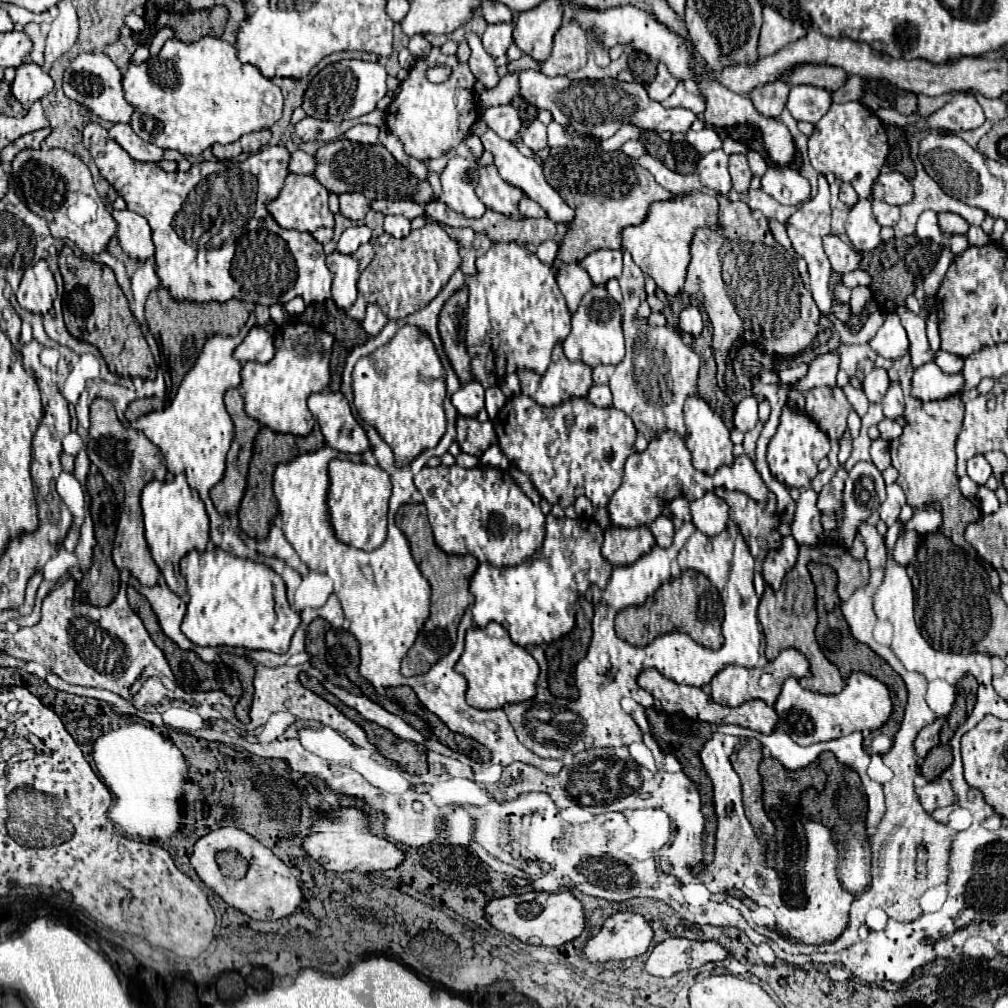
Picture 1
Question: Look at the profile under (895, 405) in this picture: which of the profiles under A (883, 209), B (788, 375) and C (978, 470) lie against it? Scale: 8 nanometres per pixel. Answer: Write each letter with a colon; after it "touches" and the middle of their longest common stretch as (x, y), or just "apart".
A: apart
B: apart
C: apart

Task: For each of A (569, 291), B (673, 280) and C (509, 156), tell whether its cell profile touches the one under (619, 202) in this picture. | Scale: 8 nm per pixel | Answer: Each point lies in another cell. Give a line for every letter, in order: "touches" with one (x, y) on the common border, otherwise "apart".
A: touches (567, 262)
B: touches (642, 220)
C: touches (559, 194)

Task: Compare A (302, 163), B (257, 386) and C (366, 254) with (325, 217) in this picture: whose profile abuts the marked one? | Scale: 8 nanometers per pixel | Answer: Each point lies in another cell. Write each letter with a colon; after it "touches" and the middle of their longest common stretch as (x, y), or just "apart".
A: touches (300, 174)
B: apart
C: apart

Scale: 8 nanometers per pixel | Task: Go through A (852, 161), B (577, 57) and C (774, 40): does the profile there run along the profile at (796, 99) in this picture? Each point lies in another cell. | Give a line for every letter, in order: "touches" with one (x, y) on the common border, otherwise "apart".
A: touches (824, 114)
B: apart
C: apart

